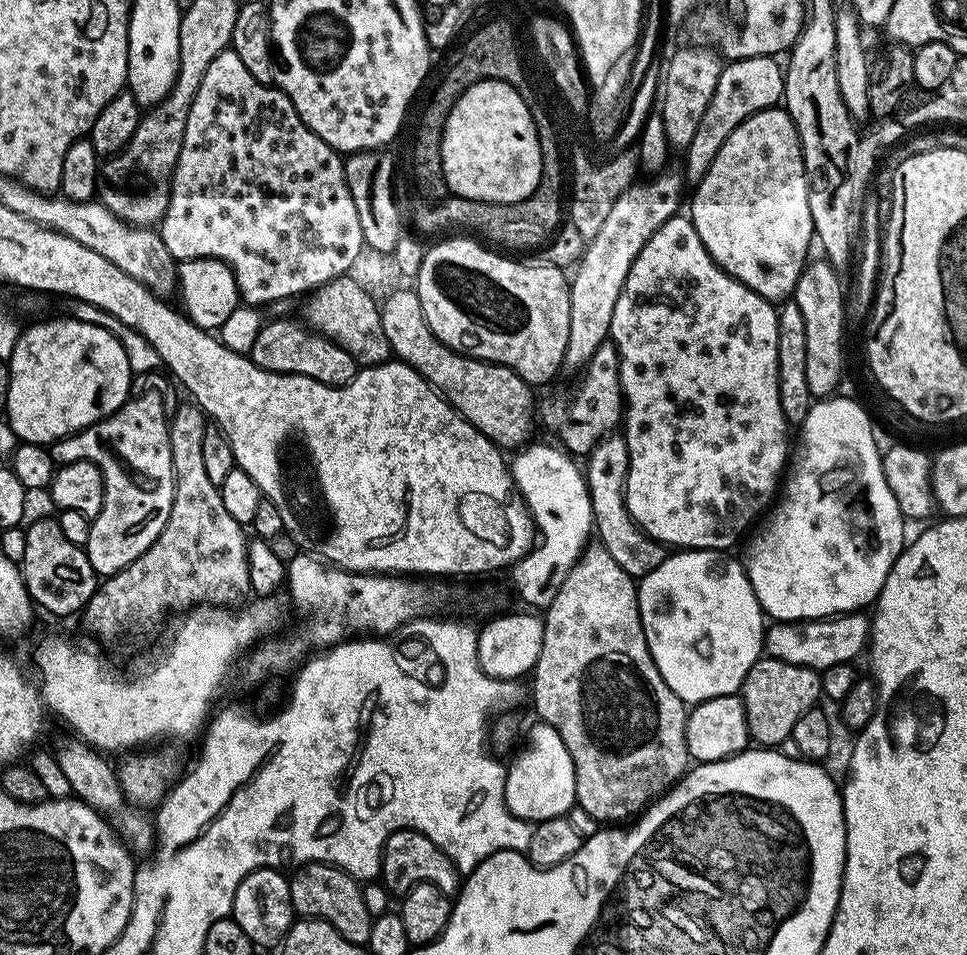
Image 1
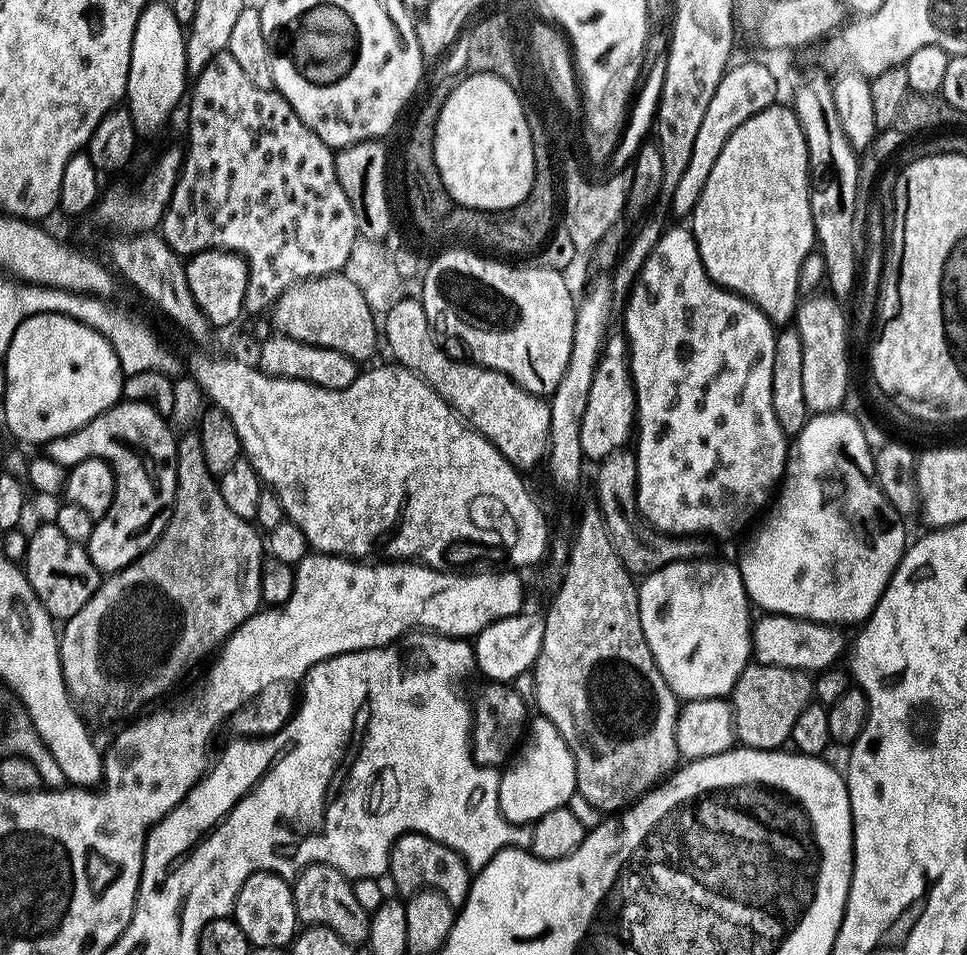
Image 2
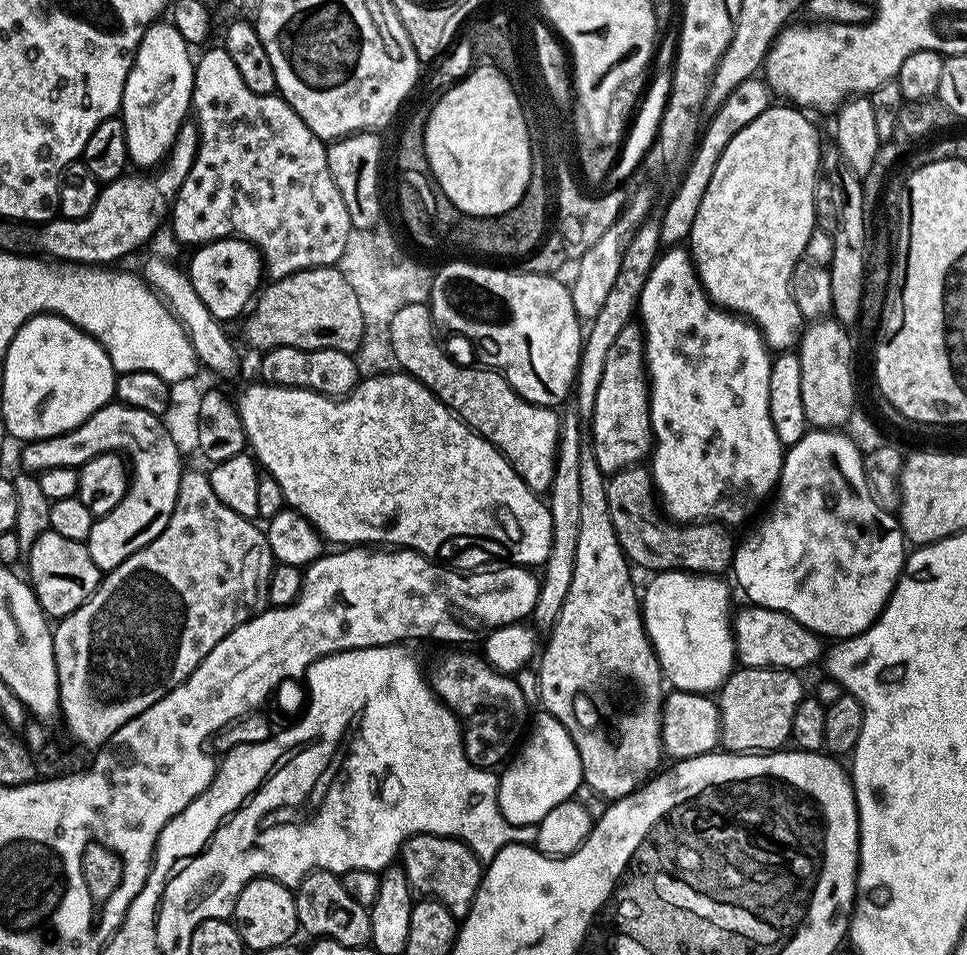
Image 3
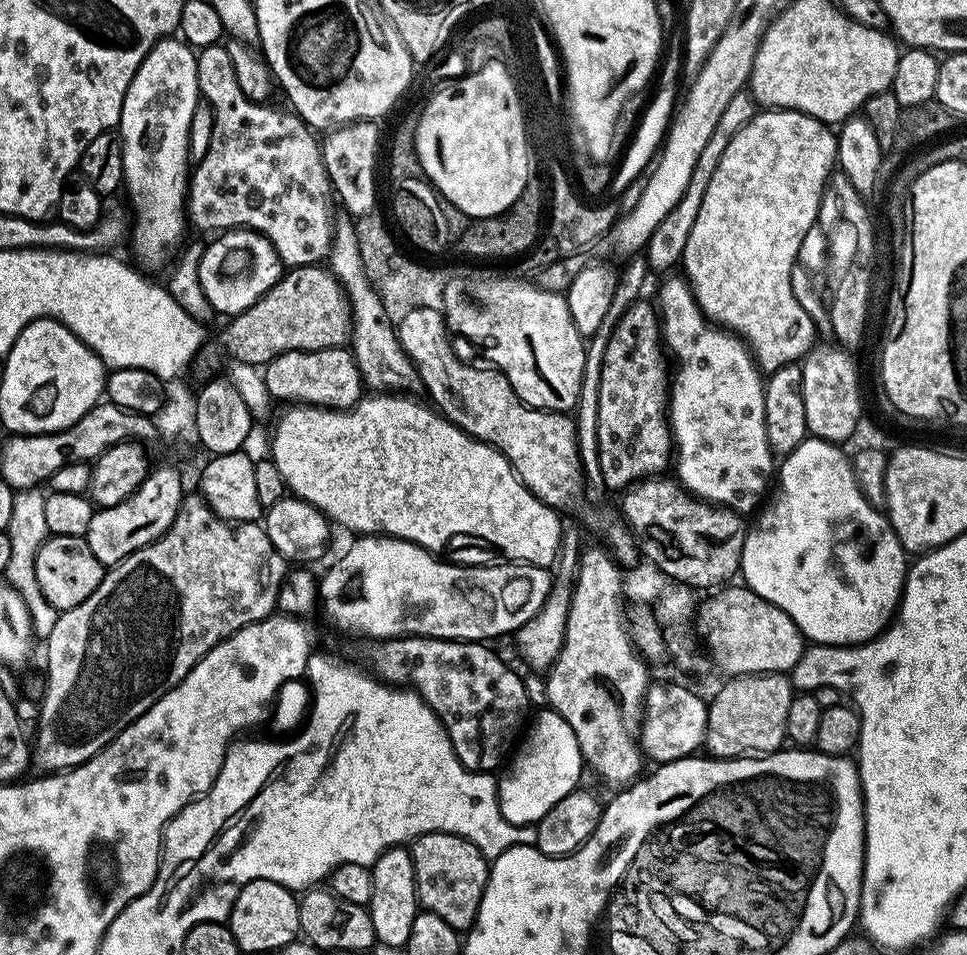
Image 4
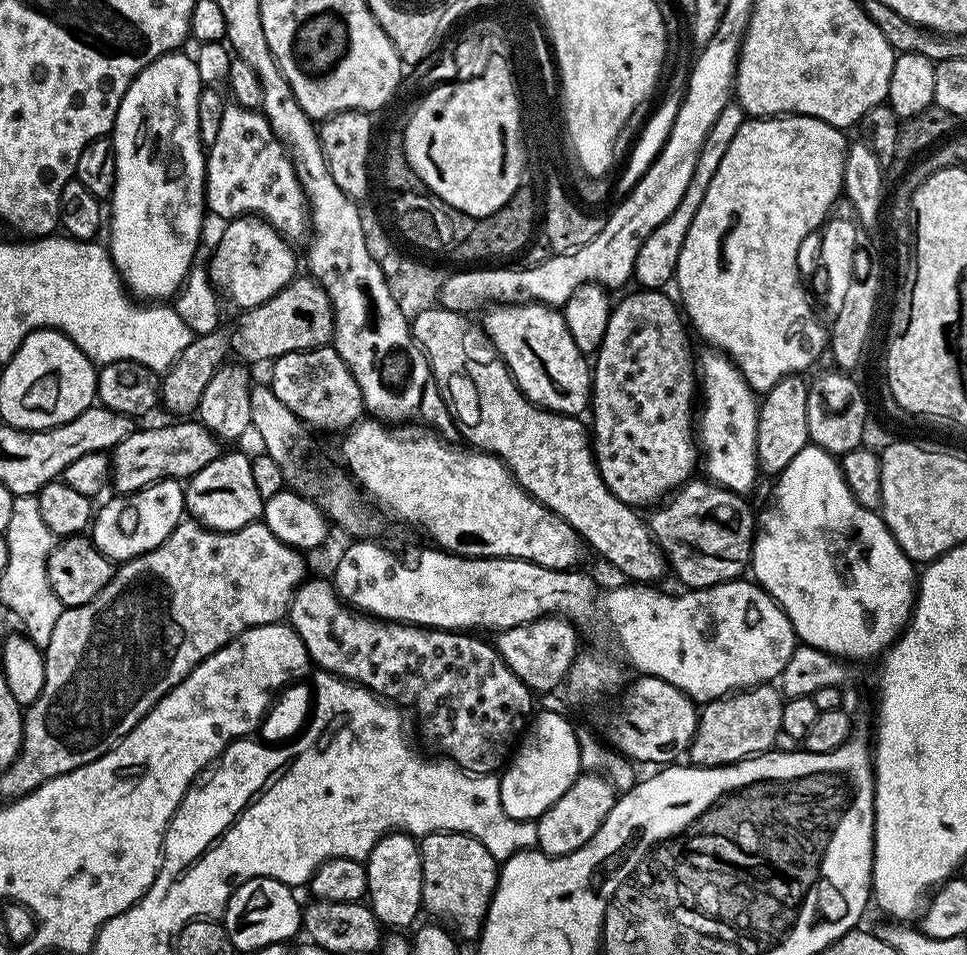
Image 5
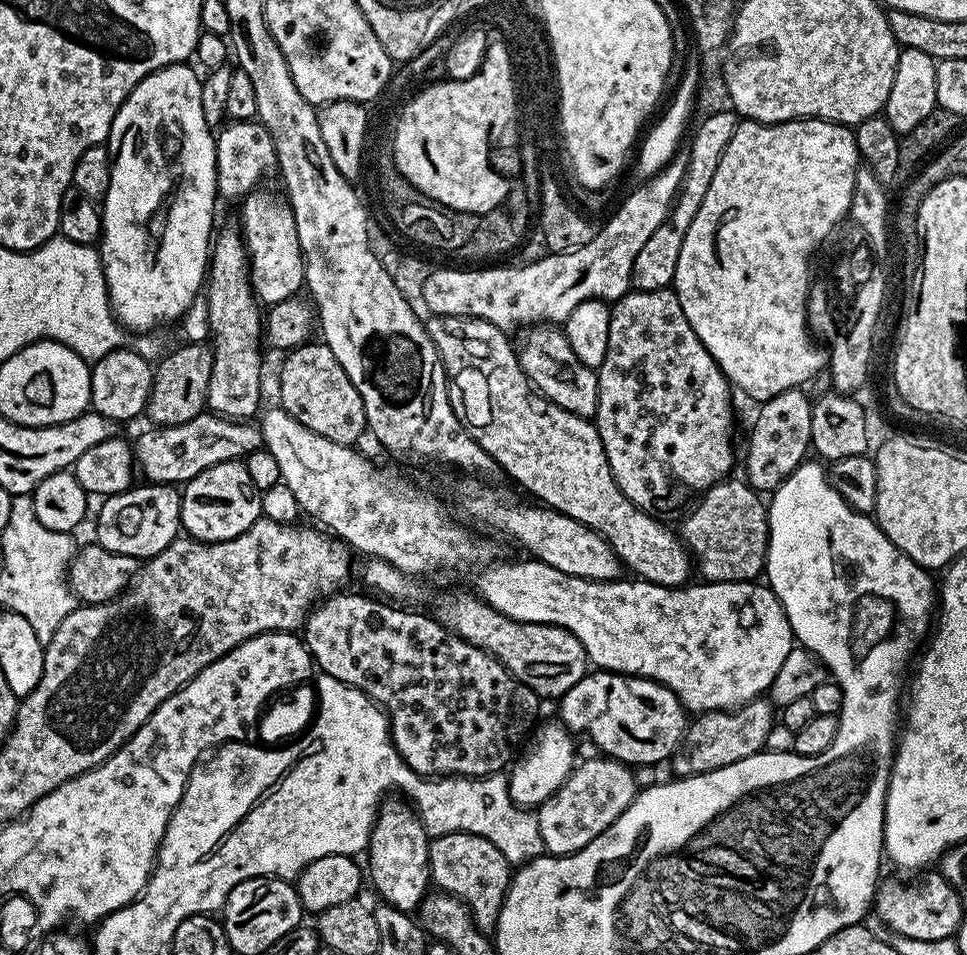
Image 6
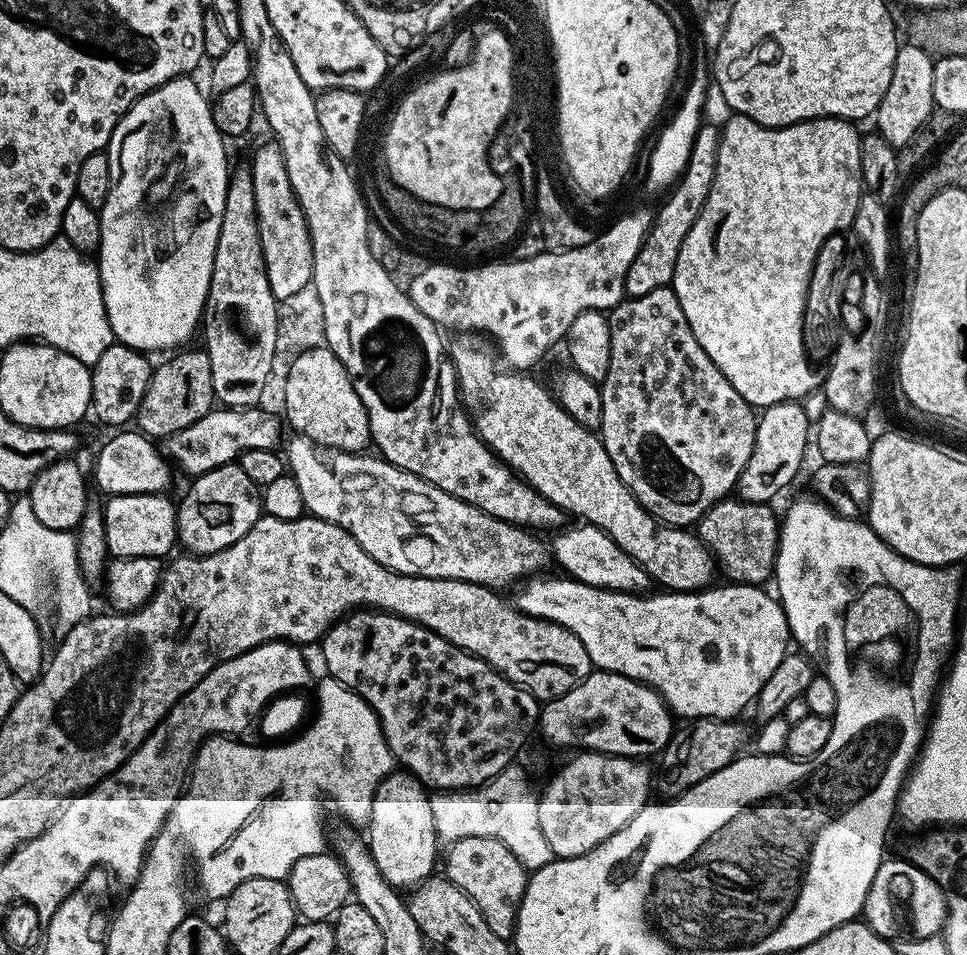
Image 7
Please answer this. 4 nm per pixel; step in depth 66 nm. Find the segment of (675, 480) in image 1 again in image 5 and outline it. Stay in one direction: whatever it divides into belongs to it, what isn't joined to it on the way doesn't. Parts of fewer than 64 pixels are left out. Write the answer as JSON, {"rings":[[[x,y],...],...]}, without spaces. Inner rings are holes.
{"rings":[[[719,350],[707,351],[698,356],[698,388],[702,400],[704,396],[704,409],[698,412],[698,444],[701,449],[704,447],[703,475],[719,487],[748,494],[758,477],[758,396],[725,353]]]}

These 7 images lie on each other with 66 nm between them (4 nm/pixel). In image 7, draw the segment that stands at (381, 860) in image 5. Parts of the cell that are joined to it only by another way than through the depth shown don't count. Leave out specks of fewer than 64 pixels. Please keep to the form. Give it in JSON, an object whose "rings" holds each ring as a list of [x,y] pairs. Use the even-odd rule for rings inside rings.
{"rings":[[[393,770],[381,780],[372,803],[372,813],[366,821],[368,849],[374,862],[391,888],[411,890],[433,875],[438,864],[436,844],[438,837],[434,826],[432,802],[425,785],[407,770]]]}

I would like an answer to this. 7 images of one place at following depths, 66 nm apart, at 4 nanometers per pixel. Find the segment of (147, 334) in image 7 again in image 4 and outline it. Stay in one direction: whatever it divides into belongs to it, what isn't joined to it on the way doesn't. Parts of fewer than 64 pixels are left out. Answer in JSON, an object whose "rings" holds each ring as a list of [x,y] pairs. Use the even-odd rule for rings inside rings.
{"rings":[[[165,38],[163,40],[158,41],[154,47],[150,50],[150,54],[146,54],[146,58],[142,62],[142,66],[138,66],[138,70],[134,74],[134,78],[130,82],[130,86],[126,90],[126,94],[124,95],[124,101],[122,102],[122,110],[120,111],[120,122],[118,125],[118,139],[120,142],[120,166],[124,170],[124,178],[122,181],[123,187],[128,188],[128,196],[132,199],[132,208],[136,211],[136,220],[134,216],[134,223],[130,228],[130,245],[132,244],[132,248],[136,251],[136,256],[140,260],[145,260],[148,264],[156,264],[160,259],[163,258],[164,255],[167,254],[168,251],[171,250],[172,247],[175,246],[176,243],[179,242],[180,239],[184,236],[184,228],[186,229],[186,201],[188,198],[188,182],[190,179],[190,161],[188,158],[188,139],[190,138],[190,118],[194,118],[194,110],[196,109],[197,104],[201,103],[202,97],[200,94],[200,87],[198,86],[198,74],[196,73],[196,52],[193,49],[189,48],[187,44],[184,43],[183,39],[180,38]]]}

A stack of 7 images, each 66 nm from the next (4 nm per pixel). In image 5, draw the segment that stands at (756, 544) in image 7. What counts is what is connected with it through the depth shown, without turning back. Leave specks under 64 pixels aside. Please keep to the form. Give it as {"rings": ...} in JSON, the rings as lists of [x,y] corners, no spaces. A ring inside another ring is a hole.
{"rings":[[[699,479],[673,491],[664,500],[665,504],[646,520],[648,531],[656,547],[664,553],[670,572],[688,590],[741,579],[752,563],[752,542],[758,527],[757,513],[752,513],[741,493]]]}

